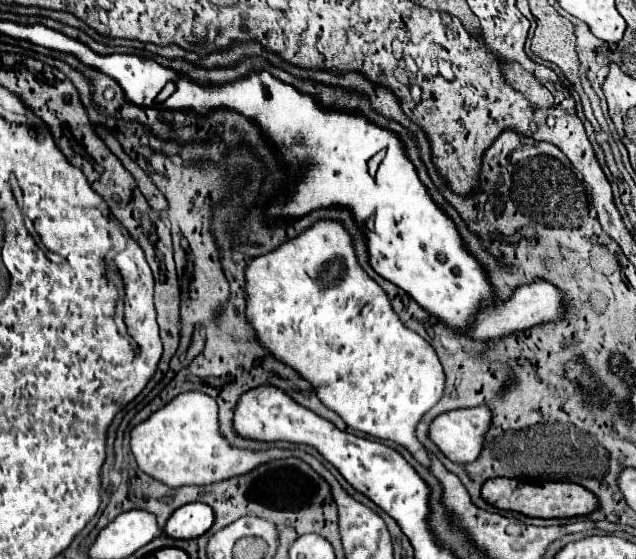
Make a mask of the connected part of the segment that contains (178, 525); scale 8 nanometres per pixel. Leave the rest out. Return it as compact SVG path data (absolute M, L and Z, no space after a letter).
M192 502L178 508L164 524L162 532L170 538L190 540L202 536L214 522L214 512L208 504Z

